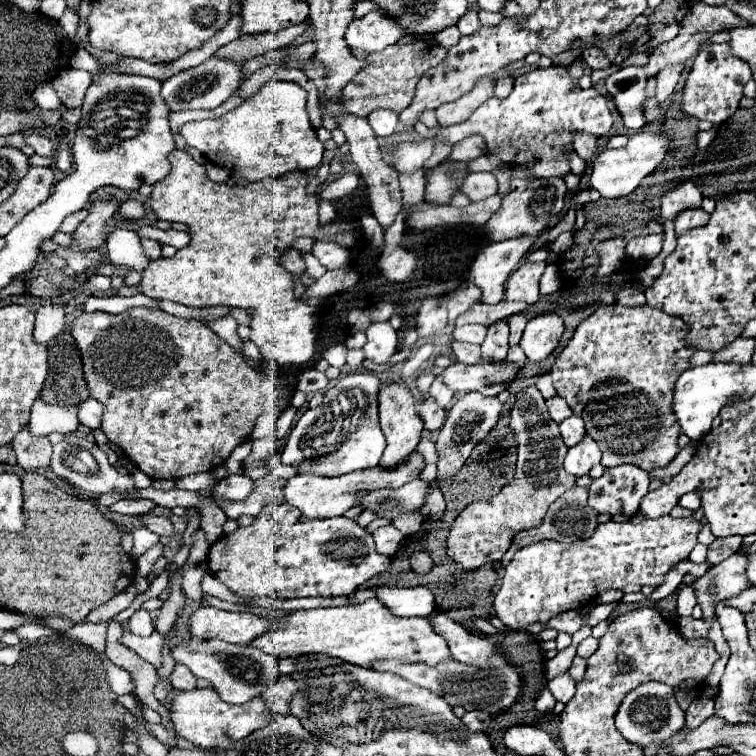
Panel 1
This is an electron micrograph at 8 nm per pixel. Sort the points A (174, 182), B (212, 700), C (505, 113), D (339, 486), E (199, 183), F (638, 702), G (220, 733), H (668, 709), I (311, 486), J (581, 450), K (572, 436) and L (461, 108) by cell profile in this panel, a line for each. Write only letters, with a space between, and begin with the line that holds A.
A E
B G
C
D I
F H
J
K
L

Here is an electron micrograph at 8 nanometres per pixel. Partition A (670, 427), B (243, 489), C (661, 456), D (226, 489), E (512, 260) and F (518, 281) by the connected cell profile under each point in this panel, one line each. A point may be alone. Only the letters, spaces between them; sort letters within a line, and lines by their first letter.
A C
B D
E
F

